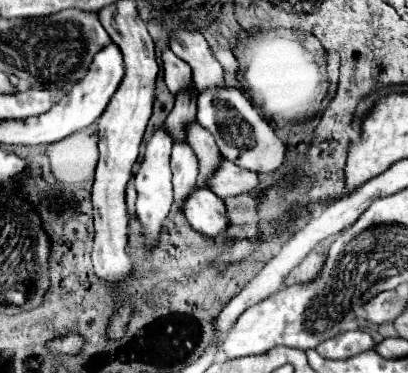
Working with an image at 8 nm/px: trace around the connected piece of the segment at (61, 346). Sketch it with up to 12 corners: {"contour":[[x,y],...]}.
{"contour":[[76,331],[50,339],[46,349],[72,357],[82,353],[84,339]]}

